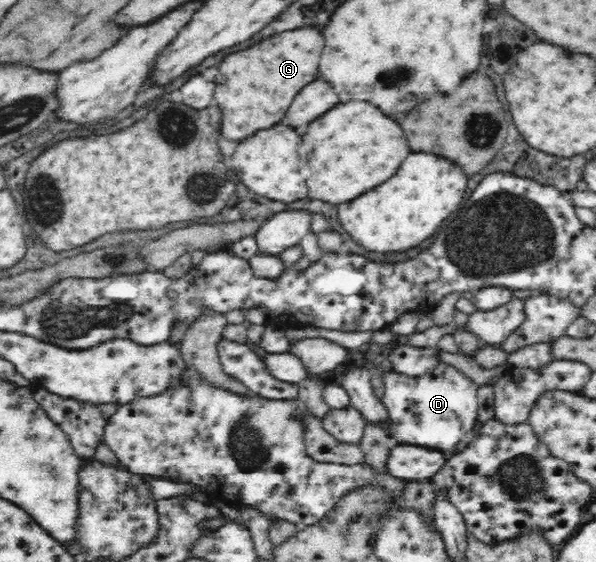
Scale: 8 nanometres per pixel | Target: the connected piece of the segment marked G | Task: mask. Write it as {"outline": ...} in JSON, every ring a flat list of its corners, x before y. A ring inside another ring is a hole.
{"outline":[[296,29,264,39,252,49,228,55,220,63,216,81,216,103,222,109,222,137,228,141,244,141,260,129,278,125,294,99,294,95,316,81,318,61,322,53,322,37,316,29]]}

